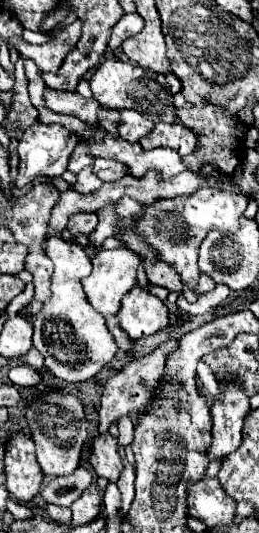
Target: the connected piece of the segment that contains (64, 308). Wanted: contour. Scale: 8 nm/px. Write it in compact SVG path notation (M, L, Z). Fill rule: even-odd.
M56 235L46 239L46 255L54 263L52 297L34 317L34 347L42 353L46 369L66 383L84 383L94 379L116 355L116 343L106 327L106 321L96 313L82 289L80 279L90 275L92 263L84 247L74 241L64 241Z

